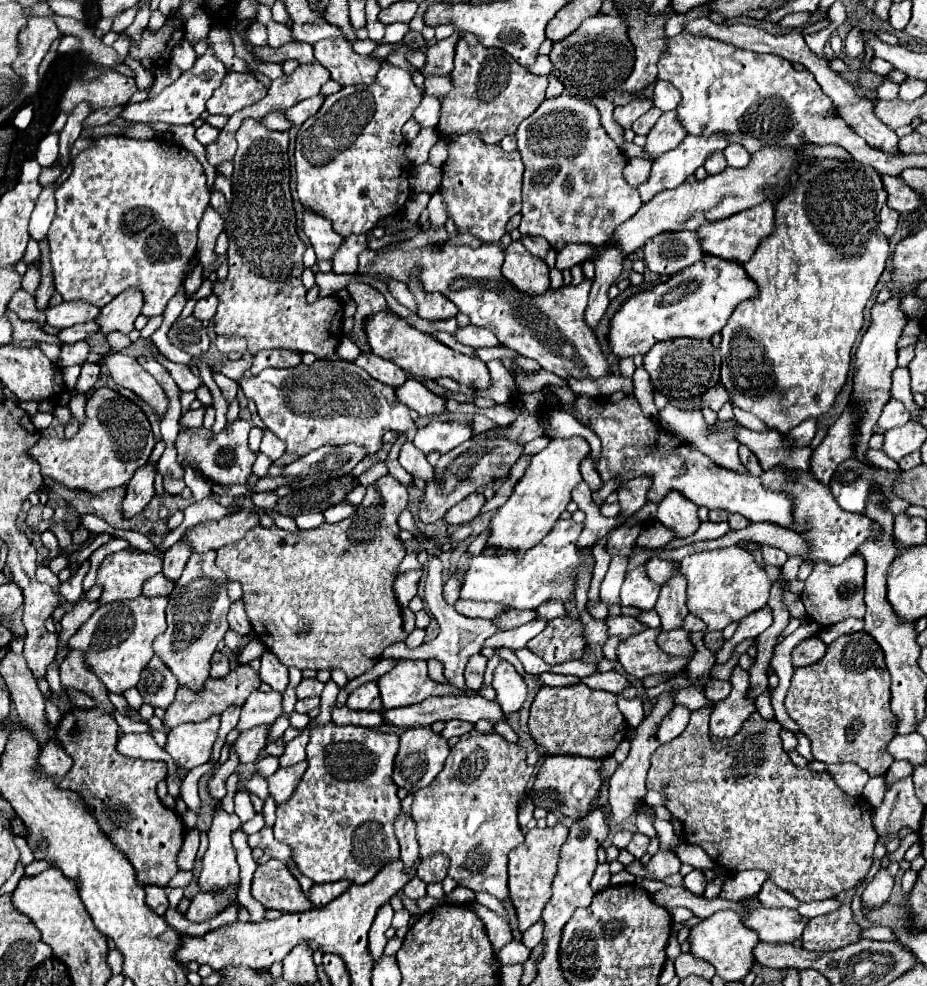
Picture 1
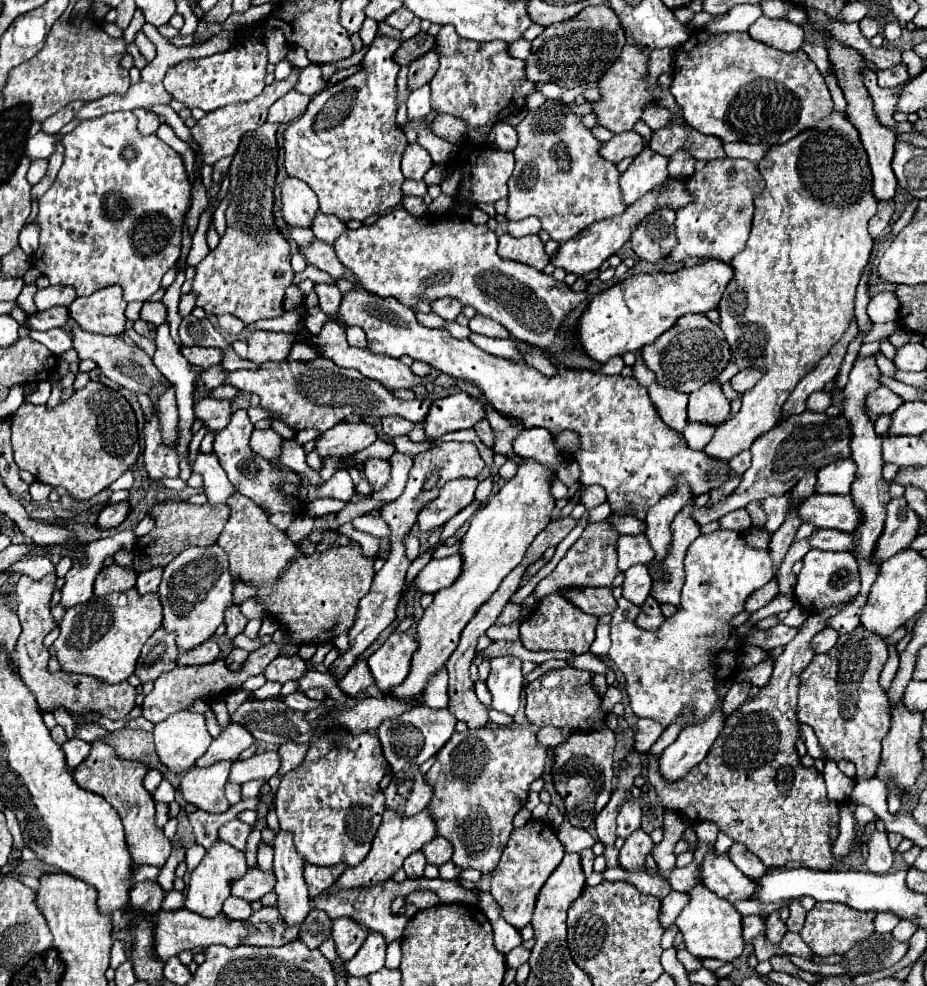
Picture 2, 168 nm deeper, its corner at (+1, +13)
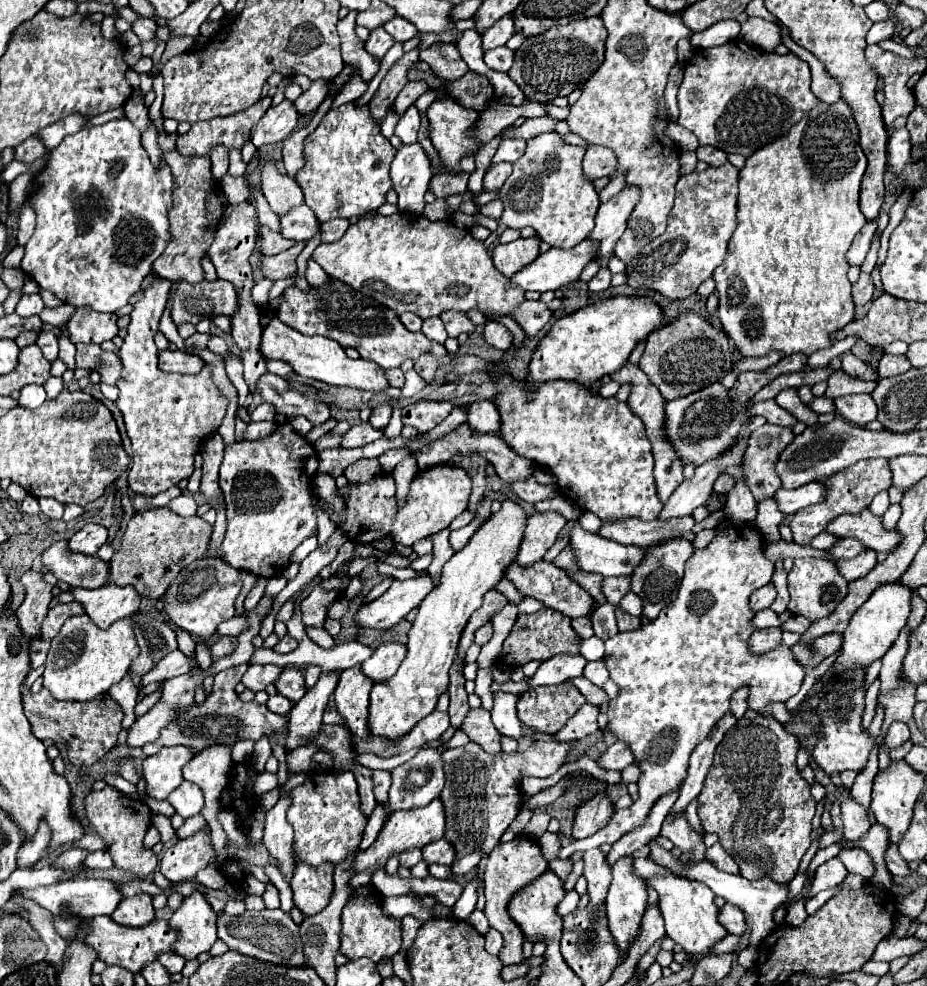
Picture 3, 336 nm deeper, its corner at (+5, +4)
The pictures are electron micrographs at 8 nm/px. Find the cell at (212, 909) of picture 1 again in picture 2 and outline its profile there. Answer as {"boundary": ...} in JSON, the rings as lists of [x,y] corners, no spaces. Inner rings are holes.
{"boundary":[[[173,889],[171,893],[167,893],[167,897],[165,897],[165,901],[163,901],[163,909],[167,909],[167,911],[183,909],[183,901],[185,901],[185,895]]]}

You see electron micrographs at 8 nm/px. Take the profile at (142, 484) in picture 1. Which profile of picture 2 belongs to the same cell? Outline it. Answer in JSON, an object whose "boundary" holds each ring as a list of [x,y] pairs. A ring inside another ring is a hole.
{"boundary":[[[119,501],[119,503],[111,505],[111,507],[103,507],[101,513],[99,513],[97,525],[103,527],[103,529],[105,529],[105,527],[115,527],[115,525],[119,525],[121,521],[127,519],[129,511],[131,511],[129,501]]]}

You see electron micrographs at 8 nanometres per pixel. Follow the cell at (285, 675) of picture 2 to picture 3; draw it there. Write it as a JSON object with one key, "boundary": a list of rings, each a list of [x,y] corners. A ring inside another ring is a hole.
{"boundary":[[[249,664],[247,672],[243,674],[241,682],[253,690],[253,692],[259,692],[259,690],[265,690],[265,686],[273,684],[277,680],[277,676],[281,674],[283,668],[275,666],[275,664]]]}

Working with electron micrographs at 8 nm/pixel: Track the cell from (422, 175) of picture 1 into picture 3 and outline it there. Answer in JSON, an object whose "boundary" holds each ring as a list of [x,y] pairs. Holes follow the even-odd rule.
{"boundary":[[[421,144],[401,146],[391,164],[393,188],[399,194],[399,212],[419,216],[425,206],[425,192],[429,190],[429,180],[433,176],[431,162],[421,148]]]}

